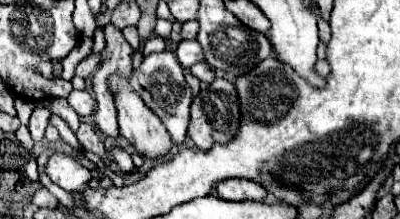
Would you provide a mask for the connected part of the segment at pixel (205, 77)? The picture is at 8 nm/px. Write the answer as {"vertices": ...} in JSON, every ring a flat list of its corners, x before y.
{"vertices":[[203,61,203,63,195,63,193,67,191,67,191,73,193,75,197,75,203,83,213,83,213,79,215,79,215,73,213,73,213,69]]}

